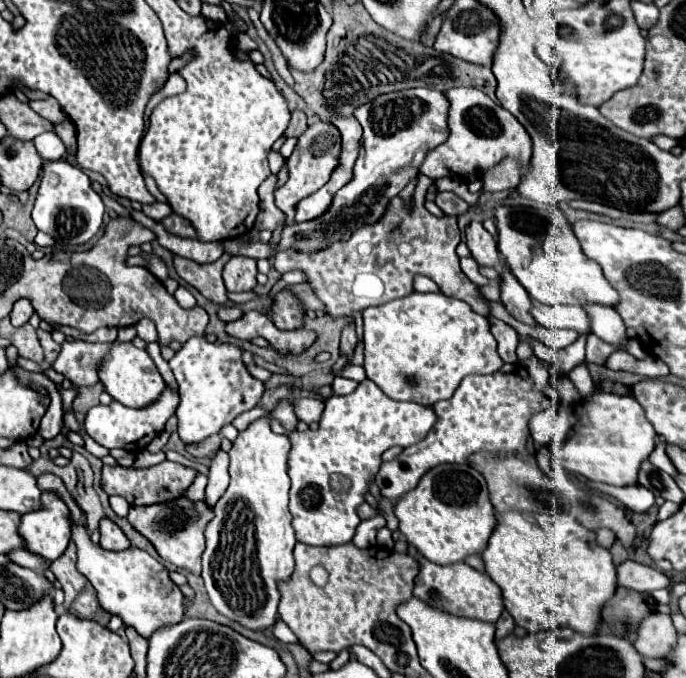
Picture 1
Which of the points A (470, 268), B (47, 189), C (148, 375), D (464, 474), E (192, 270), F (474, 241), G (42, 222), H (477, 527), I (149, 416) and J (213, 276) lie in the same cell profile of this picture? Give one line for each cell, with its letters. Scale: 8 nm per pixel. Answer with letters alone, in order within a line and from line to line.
A
B G
C
D H
E J
F
I

